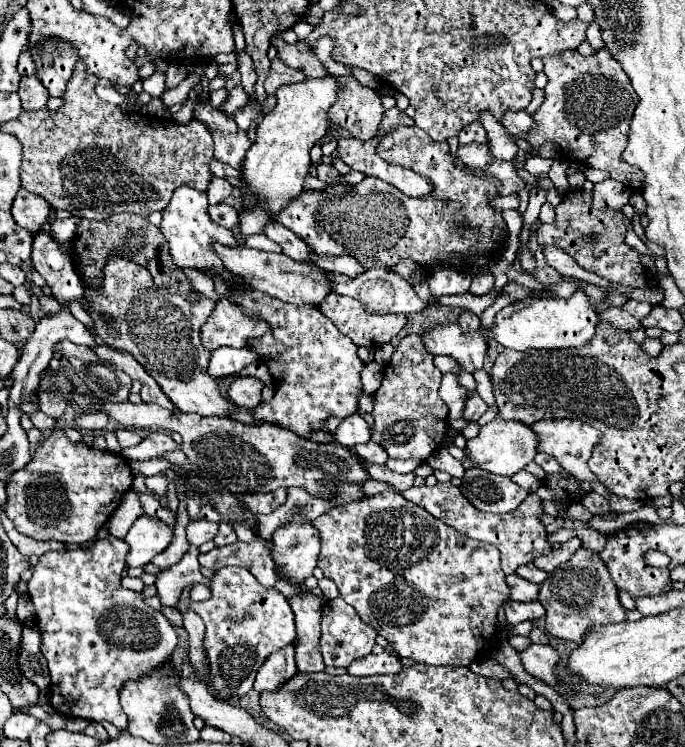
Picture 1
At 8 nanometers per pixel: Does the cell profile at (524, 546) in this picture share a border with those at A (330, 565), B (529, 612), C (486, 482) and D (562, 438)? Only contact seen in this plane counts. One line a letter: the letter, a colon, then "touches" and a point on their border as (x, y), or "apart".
A: touches (456, 529)
B: apart
C: touches (488, 511)
D: apart

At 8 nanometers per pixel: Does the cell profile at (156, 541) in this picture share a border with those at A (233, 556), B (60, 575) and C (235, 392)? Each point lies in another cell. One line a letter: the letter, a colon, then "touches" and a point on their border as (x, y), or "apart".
A: apart
B: touches (127, 551)
C: apart

